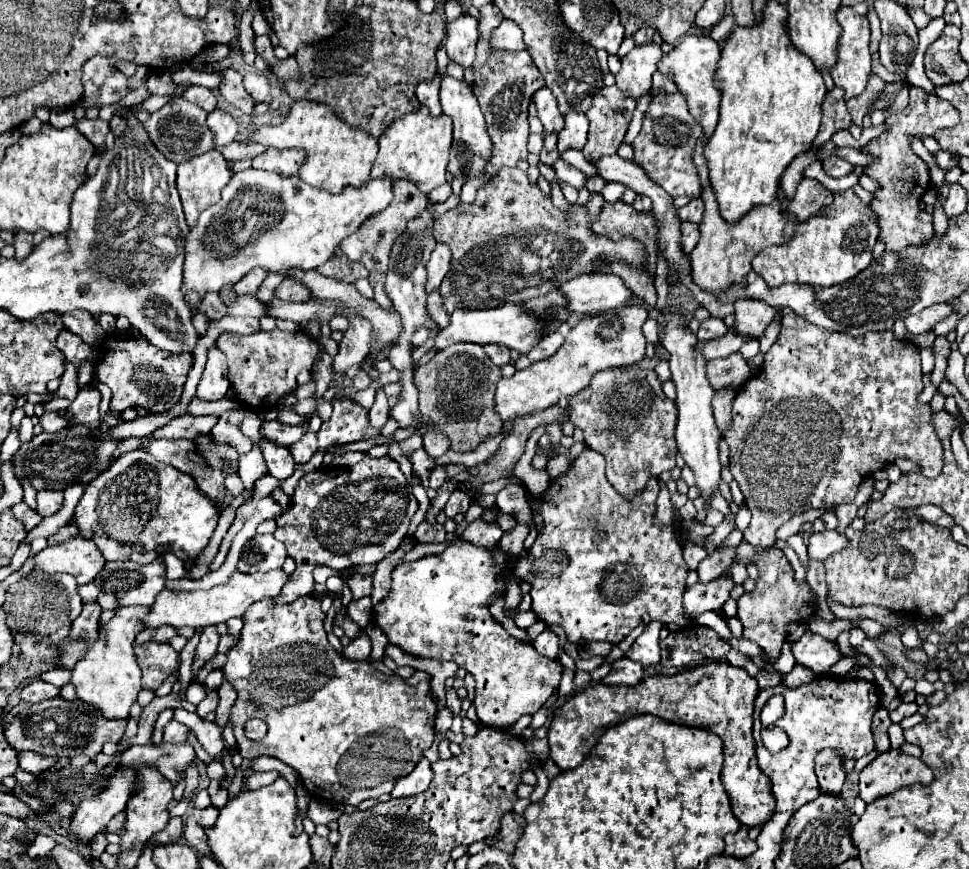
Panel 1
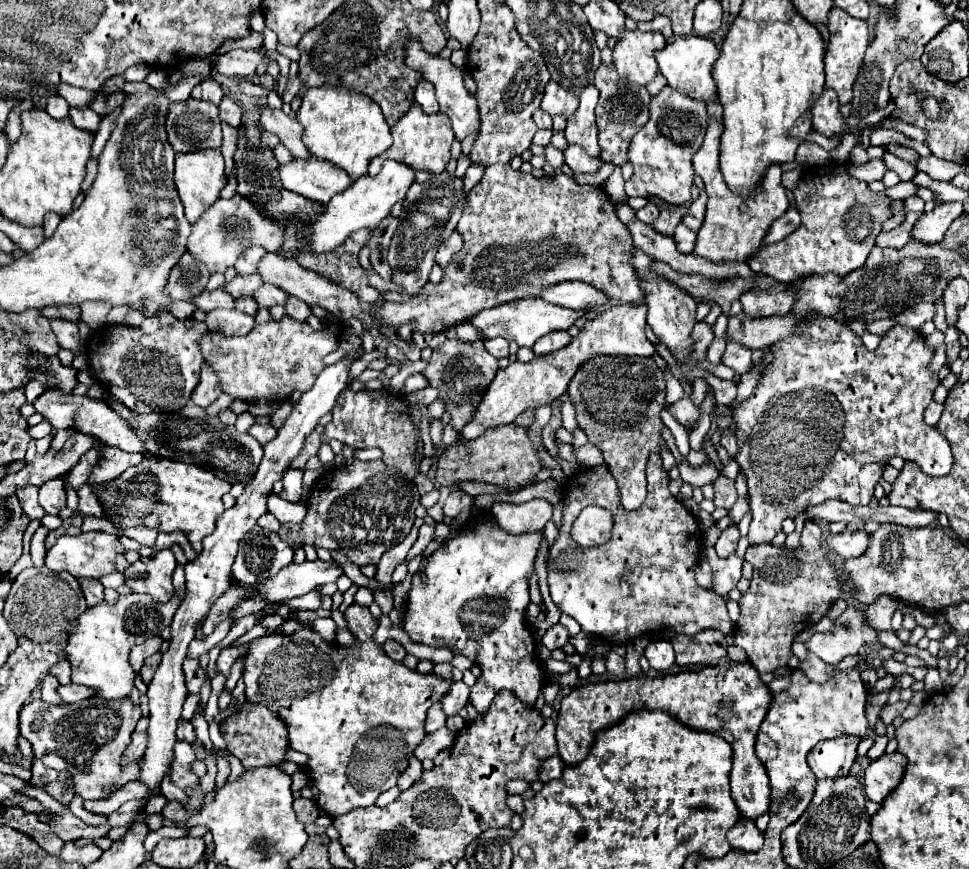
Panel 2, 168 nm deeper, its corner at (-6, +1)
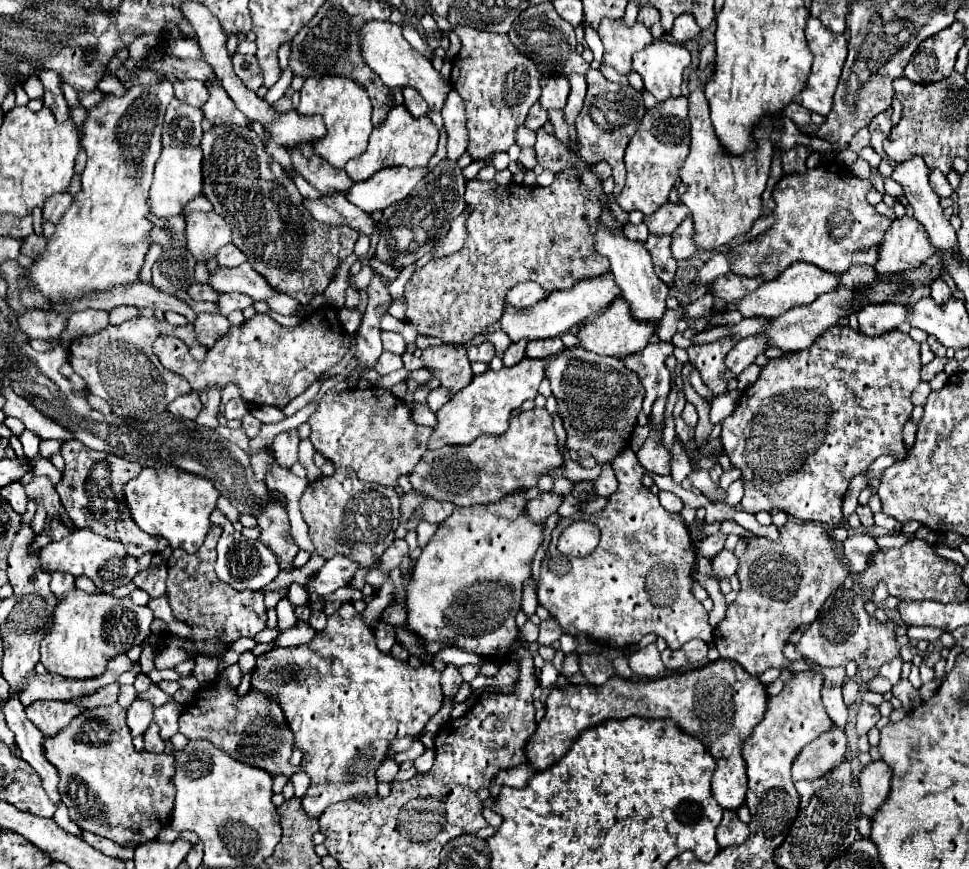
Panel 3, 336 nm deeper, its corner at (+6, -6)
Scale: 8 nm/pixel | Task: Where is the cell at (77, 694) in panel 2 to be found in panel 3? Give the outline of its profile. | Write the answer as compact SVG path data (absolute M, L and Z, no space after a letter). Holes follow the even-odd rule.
M112 683L112 685L102 687L98 693L90 695L90 697L76 699L76 705L86 707L86 709L94 709L94 707L106 707L106 705L110 705L110 703L114 703L114 701L116 701L118 693L120 693L120 683Z

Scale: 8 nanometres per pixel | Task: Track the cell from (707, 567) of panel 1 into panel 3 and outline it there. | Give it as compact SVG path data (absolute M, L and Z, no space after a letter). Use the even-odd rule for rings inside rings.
M718 531L718 533L706 537L704 541L700 541L696 547L698 547L698 553L700 553L700 555L712 559L718 551L724 549L724 541L726 541L726 535L724 535L722 531Z

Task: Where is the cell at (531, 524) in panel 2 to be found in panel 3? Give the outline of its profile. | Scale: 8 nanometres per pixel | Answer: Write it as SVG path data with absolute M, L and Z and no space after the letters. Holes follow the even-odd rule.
M554 491L542 493L540 497L528 501L528 515L532 521L546 521L548 515L556 513L558 507L562 505L562 495L556 495Z

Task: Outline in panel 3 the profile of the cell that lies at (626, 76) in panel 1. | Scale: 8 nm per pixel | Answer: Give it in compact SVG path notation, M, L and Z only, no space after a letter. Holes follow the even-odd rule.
M604 19L598 25L598 35L604 43L604 63L612 65L622 75L632 69L632 53L654 41L642 23L628 27L624 19Z

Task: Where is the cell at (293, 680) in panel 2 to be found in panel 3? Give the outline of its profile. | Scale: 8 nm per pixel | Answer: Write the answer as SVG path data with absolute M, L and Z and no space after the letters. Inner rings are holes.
M344 603L334 615L328 617L326 627L318 631L310 643L276 647L266 655L260 655L252 677L254 689L280 703L294 733L296 747L304 753L302 767L310 775L312 785L306 791L302 803L308 815L312 815L314 819L318 819L328 805L340 803L352 795L376 795L378 781L374 771L386 757L388 743L394 737L418 735L444 703L440 671L436 671L432 665L414 669L412 665L398 661L388 653L382 653L376 647L372 627L362 621L362 615L350 603Z

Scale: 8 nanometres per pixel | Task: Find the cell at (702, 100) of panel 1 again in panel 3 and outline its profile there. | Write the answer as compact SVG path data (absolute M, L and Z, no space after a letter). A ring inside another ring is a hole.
M658 39L632 57L632 69L642 77L644 89L658 101L680 95L682 73L690 65L690 51L680 43Z

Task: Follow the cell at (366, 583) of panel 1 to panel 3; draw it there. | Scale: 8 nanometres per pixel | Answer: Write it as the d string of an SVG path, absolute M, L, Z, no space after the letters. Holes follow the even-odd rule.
M396 539L388 549L386 553L382 555L380 559L380 571L384 573L390 573L392 569L396 569L400 565L400 561L408 555L408 545L404 539Z

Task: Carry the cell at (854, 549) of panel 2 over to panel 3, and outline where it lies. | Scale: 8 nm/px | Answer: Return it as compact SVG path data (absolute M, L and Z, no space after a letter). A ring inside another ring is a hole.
M852 535L842 543L844 561L852 567L854 573L864 573L868 561L878 551L876 541L870 535Z

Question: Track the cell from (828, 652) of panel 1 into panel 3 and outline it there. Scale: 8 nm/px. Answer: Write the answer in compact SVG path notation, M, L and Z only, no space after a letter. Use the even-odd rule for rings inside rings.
M852 587L844 591L834 591L826 599L816 621L804 631L796 647L804 657L822 667L844 667L846 661L854 661L860 673L870 671L870 677L874 677L886 661L898 657L898 643L894 635L896 627L896 621L878 623L874 617L868 617L868 613L864 611L862 591Z

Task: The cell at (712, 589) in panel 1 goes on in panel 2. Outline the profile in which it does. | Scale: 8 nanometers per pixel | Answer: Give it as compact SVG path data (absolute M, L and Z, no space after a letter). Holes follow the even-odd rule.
M704 548L702 560L712 566L712 590L720 596L728 596L728 592L734 590L742 578L742 560L736 554L718 560L714 548Z

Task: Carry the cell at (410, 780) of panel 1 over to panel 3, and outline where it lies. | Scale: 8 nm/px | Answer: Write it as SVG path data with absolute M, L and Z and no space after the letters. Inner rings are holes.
M388 757L388 759L384 759L384 761L380 763L380 767L376 769L376 779L388 783L388 781L394 781L396 773L398 773L398 763L396 763L392 757Z

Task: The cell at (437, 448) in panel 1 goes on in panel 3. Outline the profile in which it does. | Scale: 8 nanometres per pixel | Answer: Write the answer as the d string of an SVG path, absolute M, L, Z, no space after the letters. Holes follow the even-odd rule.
M380 387L328 391L310 415L308 425L314 449L332 461L336 469L350 467L360 481L390 487L396 485L400 475L408 475L408 471L416 467L432 433L430 427L412 421L412 411L402 399Z

